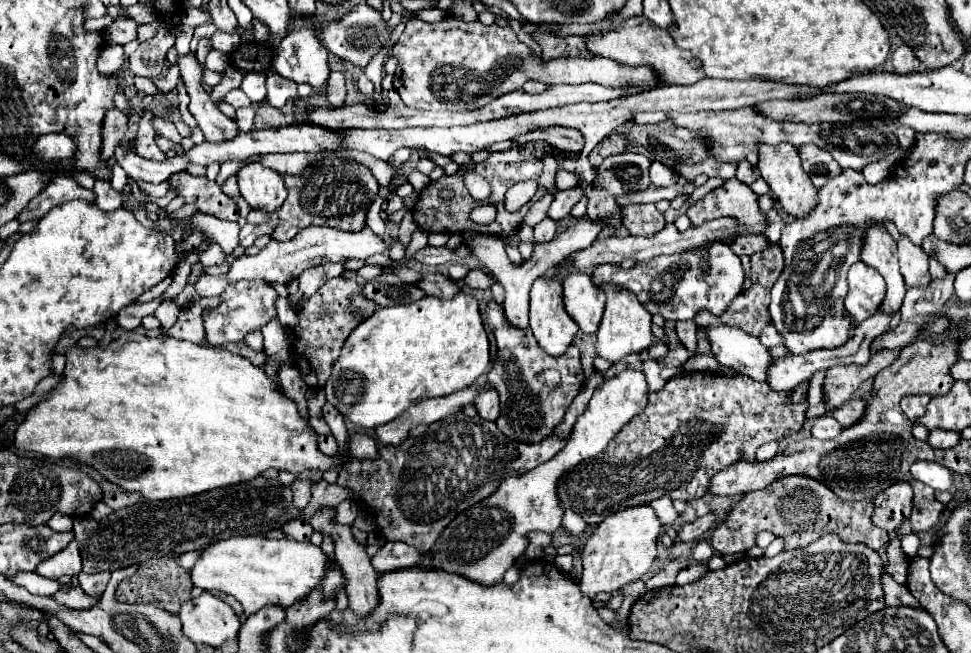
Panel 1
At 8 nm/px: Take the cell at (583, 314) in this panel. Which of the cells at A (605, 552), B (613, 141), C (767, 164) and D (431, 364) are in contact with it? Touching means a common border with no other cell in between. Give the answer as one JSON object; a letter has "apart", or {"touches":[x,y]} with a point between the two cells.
{"A":"apart","B":"apart","C":"apart","D":"apart"}

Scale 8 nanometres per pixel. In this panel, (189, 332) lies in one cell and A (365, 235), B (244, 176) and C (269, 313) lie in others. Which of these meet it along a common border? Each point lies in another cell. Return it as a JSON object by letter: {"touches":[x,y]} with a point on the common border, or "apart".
{"A":{"touches":[210,296]},"B":"apart","C":{"touches":[201,316]}}

